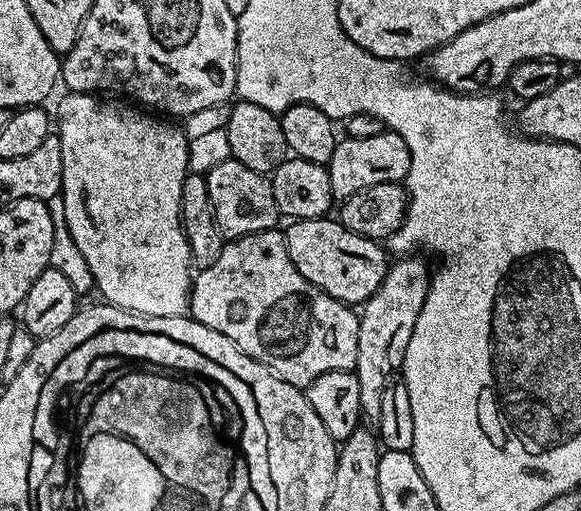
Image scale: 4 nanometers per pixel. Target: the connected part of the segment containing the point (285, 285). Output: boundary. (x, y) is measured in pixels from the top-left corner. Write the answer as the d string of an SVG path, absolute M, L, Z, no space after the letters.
M281 230L261 231L231 238L212 265L201 268L190 285L189 318L228 337L248 357L263 363L288 385L305 389L320 373L353 371L356 365L359 312L351 304L336 301L292 265L286 237Z

